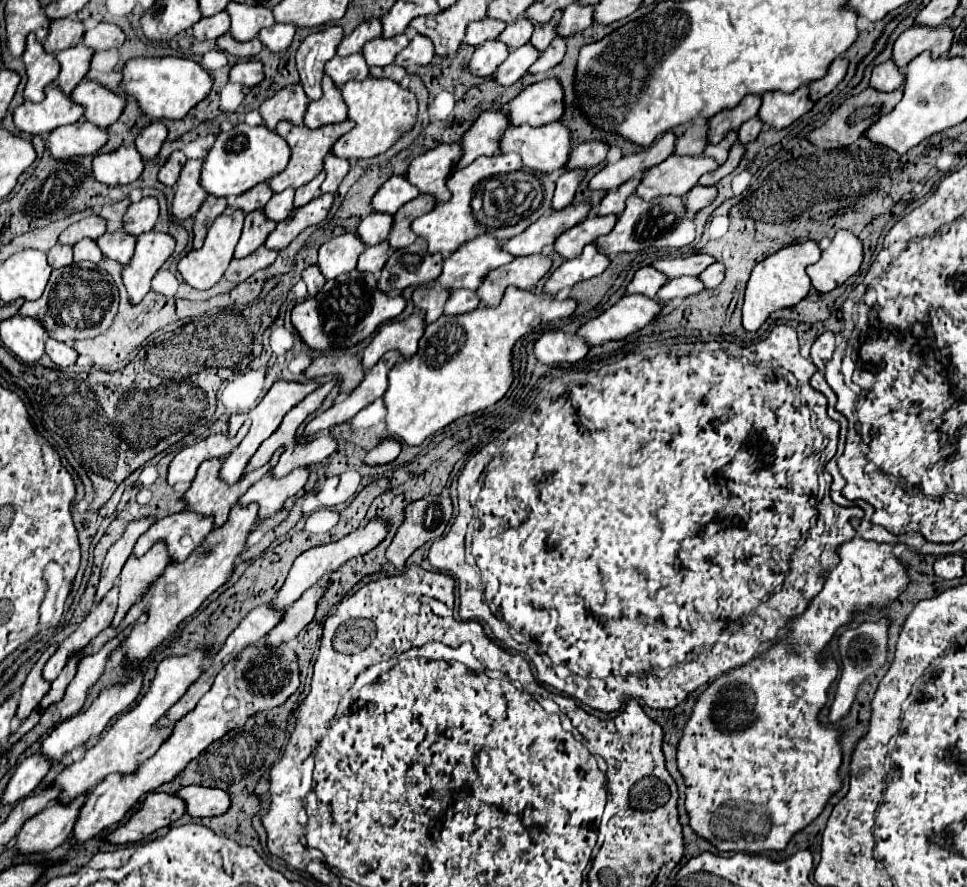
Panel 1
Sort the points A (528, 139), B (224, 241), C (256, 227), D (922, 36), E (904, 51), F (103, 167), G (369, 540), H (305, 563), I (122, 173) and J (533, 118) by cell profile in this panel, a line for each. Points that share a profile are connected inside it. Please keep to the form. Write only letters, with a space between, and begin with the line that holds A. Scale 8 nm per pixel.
A
B
C
D E
F I
G H
J

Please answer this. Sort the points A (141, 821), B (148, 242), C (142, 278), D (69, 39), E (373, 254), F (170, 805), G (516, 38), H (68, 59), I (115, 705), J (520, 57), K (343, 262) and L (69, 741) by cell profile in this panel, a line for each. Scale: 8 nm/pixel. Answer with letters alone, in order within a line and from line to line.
A F
B C
D
E
G
H
I L
J
K

